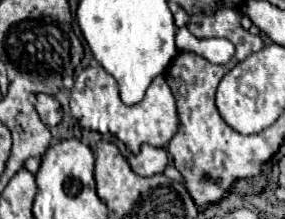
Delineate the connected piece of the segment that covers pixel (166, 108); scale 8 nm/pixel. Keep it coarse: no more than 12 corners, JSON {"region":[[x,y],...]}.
{"region":[[101,65],[71,89],[81,127],[119,137],[131,153],[167,147],[179,129],[163,75],[141,103],[119,99]]}

